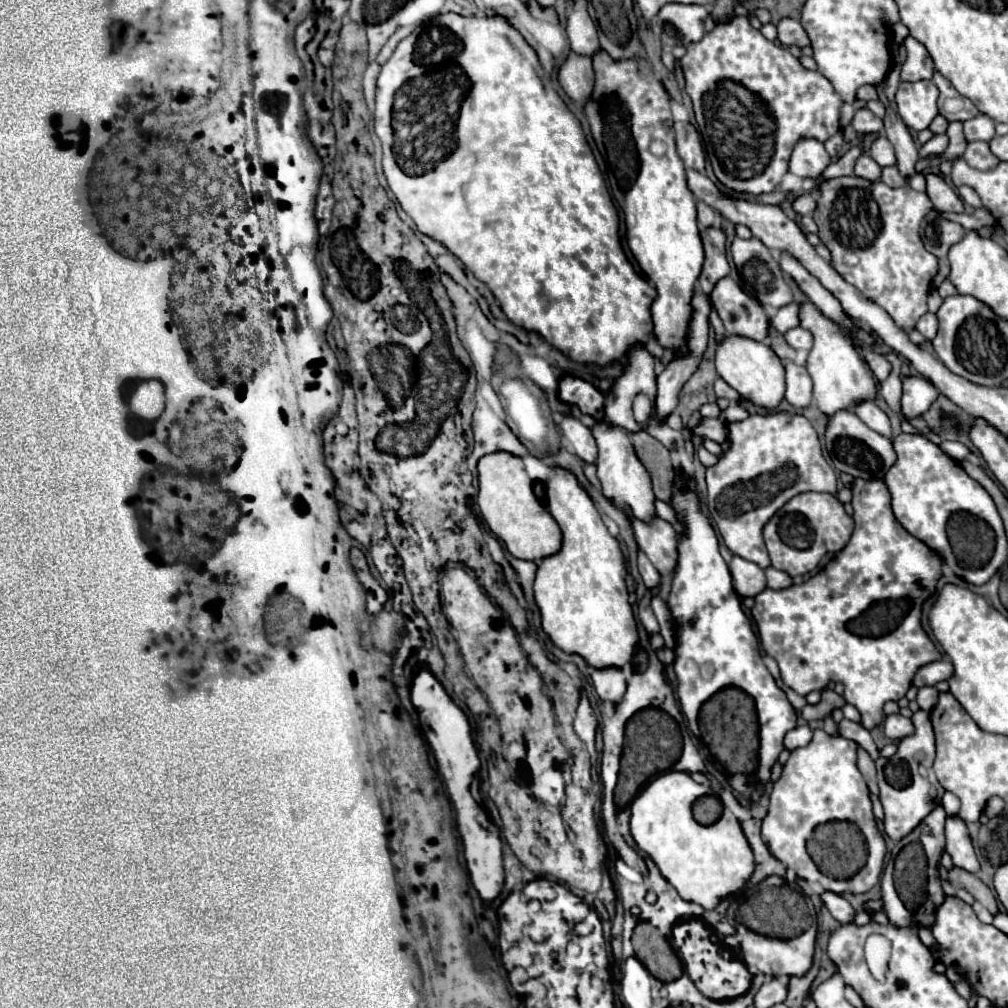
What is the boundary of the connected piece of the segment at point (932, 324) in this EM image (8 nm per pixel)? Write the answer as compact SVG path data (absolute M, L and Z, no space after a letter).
M923 314L915 326L927 340L933 340L937 334L937 316L935 314Z

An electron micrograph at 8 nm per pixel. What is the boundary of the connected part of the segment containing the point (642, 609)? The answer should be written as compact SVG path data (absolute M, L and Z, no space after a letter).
M645 594L645 596L639 600L637 612L639 612L641 624L645 626L645 630L647 630L649 634L659 632L659 624L657 624L657 618L655 618L655 614L653 614L653 608L651 608L651 594Z

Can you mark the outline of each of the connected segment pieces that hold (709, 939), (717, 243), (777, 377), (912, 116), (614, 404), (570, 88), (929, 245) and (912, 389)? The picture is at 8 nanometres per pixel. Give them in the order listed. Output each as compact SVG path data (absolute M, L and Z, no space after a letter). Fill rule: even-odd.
M698 918L677 923L673 928L673 948L683 962L693 984L711 1000L731 1000L745 994L751 986L751 974L745 964L735 956L735 952L725 946L723 938L719 938L711 926ZM693 928L693 932L691 932Z
M711 226L711 228L701 230L701 240L705 248L705 264L703 264L703 272L699 274L697 286L703 294L711 294L713 286L729 274L729 262L725 256L727 234L723 228Z
M727 336L719 346L715 354L715 366L717 374L733 386L739 394L741 400L749 400L759 408L765 410L775 410L781 400L785 398L785 368L779 360L779 356L763 342L755 342L749 338L739 338L739 336Z
M933 80L899 84L895 102L907 128L925 130L931 124L931 120L939 114L937 96L939 96L939 90L935 88Z
M635 346L627 360L629 370L625 370L625 374L615 382L609 396L605 398L605 416L611 424L619 424L619 428L625 432L639 432L643 426L635 422L631 404L637 394L647 394L655 404L655 358L643 346Z
M569 52L565 62L559 68L559 84L569 94L571 100L585 104L593 90L593 66L591 56L579 56Z
M937 210L927 214L921 222L921 240L927 252L935 254L939 260L947 258L947 252L953 244L963 240L965 230L957 222L947 222L939 216Z
M907 376L903 378L903 416L905 418L917 418L921 416L933 400L939 396L939 390L921 376Z

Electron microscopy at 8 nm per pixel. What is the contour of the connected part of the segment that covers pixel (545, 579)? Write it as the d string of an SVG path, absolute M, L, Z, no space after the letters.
M563 468L555 470L555 476L547 488L549 512L557 520L563 532L563 546L557 554L543 558L537 568L535 578L535 602L541 612L541 628L551 638L551 642L567 654L579 654L593 668L623 668L631 664L631 656L635 652L635 644L639 640L637 622L633 616L633 608L629 604L629 594L625 586L625 558L617 538L613 538L603 524L597 508L593 506L587 492L579 486L577 478Z

